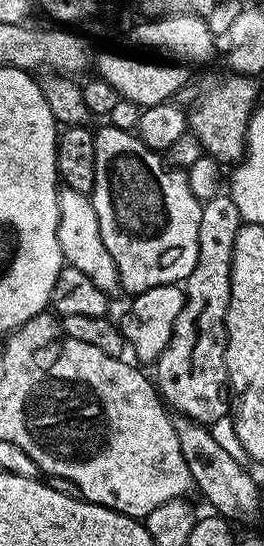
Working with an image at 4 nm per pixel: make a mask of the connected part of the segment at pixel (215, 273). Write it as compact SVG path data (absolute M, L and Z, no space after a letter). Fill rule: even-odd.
M218 195L204 202L199 219L199 259L195 259L195 271L183 283L185 302L183 311L179 311L179 319L173 324L173 334L163 351L161 358L155 362L157 392L172 410L182 413L206 427L216 426L216 421L226 420L231 409L231 390L227 375L227 307L231 299L231 263L235 251L235 235L239 235L243 222L239 215L239 207L228 195Z

